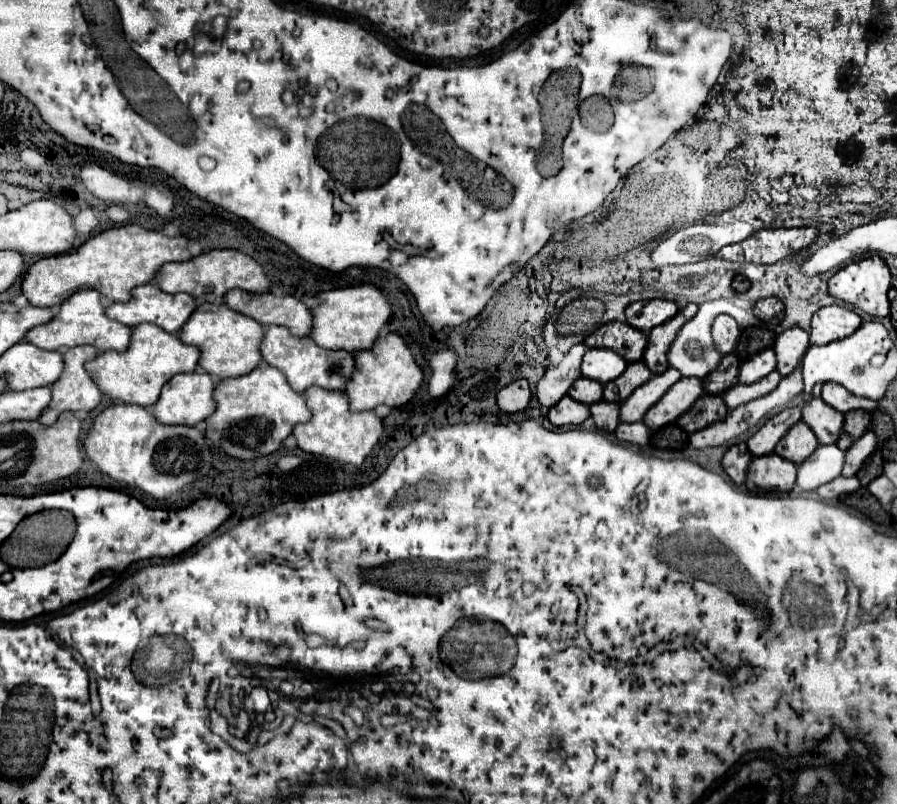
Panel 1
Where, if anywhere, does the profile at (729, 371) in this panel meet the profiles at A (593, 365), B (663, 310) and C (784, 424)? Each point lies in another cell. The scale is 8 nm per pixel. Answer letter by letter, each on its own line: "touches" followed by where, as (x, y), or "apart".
A: apart
B: apart
C: apart

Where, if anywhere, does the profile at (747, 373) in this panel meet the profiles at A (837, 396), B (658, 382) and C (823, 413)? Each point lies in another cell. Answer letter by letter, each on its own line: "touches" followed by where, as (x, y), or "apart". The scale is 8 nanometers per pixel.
A: apart
B: apart
C: apart

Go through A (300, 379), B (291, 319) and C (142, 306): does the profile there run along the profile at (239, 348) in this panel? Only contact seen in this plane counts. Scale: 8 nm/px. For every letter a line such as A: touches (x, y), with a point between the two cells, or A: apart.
A: touches (261, 344)
B: touches (243, 314)
C: touches (188, 319)

